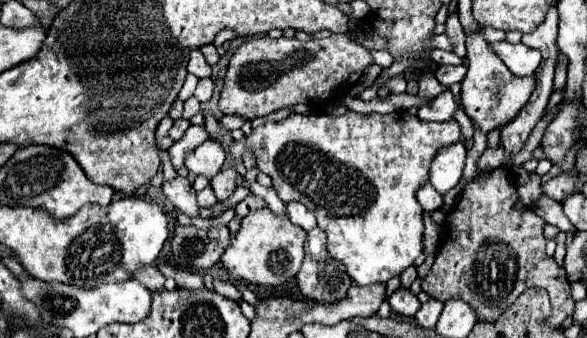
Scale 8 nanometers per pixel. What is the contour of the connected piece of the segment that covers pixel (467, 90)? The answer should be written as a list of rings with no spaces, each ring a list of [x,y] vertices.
[[[477,25],[475,31],[467,33],[465,37],[467,45],[467,75],[461,81],[461,107],[467,113],[467,117],[483,131],[489,133],[493,129],[499,129],[501,125],[507,125],[517,117],[521,107],[531,97],[531,91],[535,87],[533,77],[517,77],[513,75],[507,65],[491,51],[489,43],[483,37],[483,27]]]

